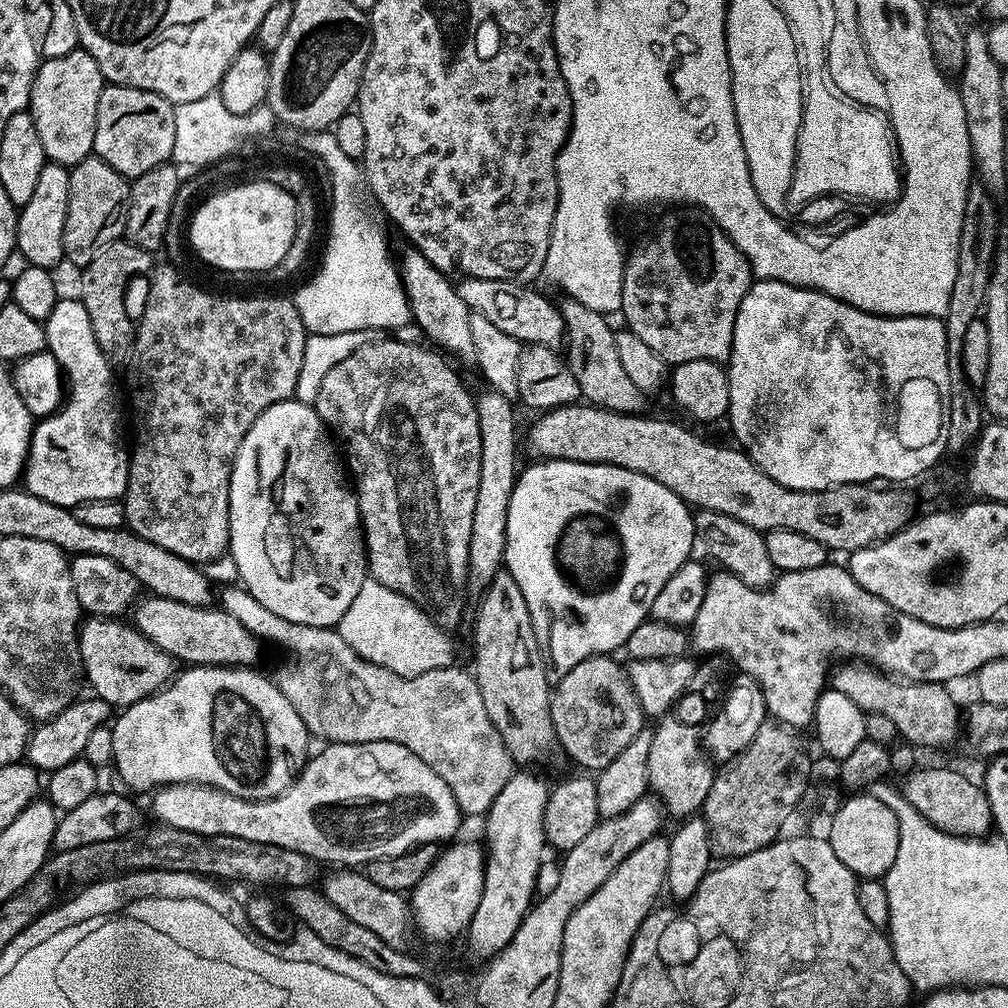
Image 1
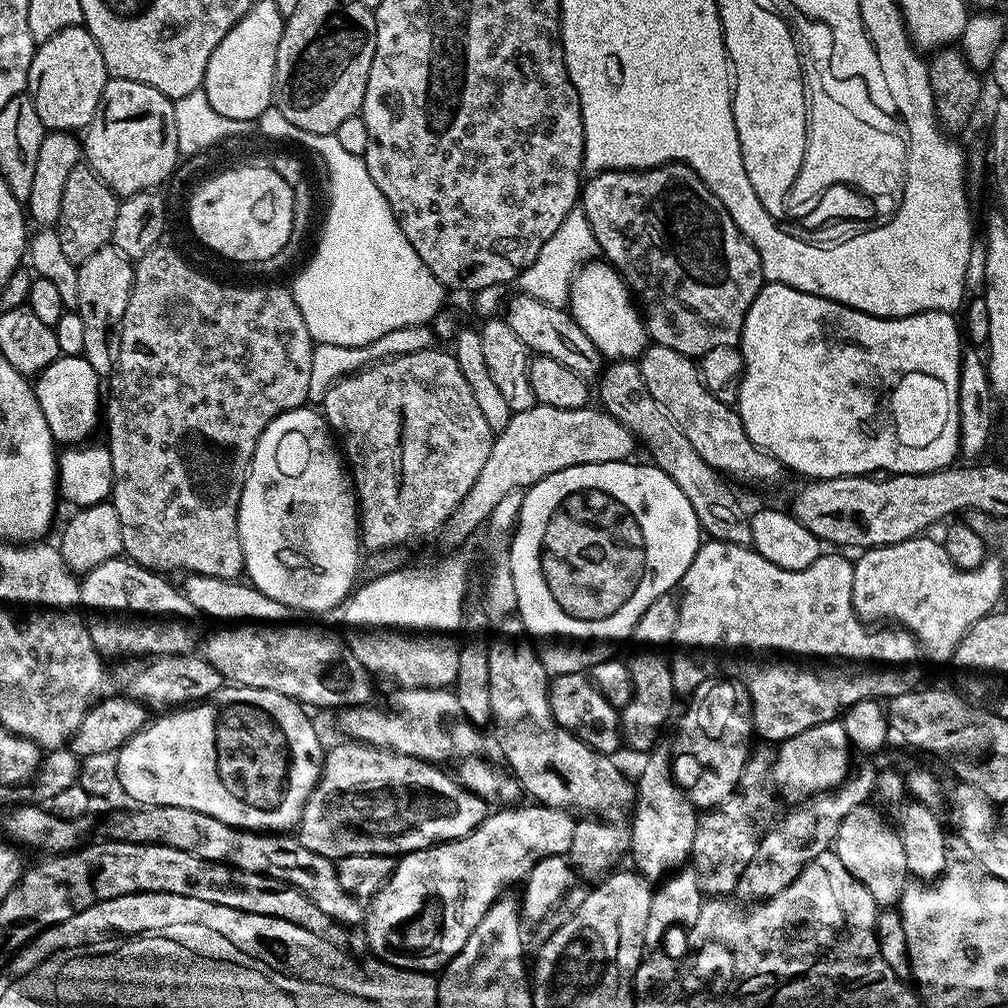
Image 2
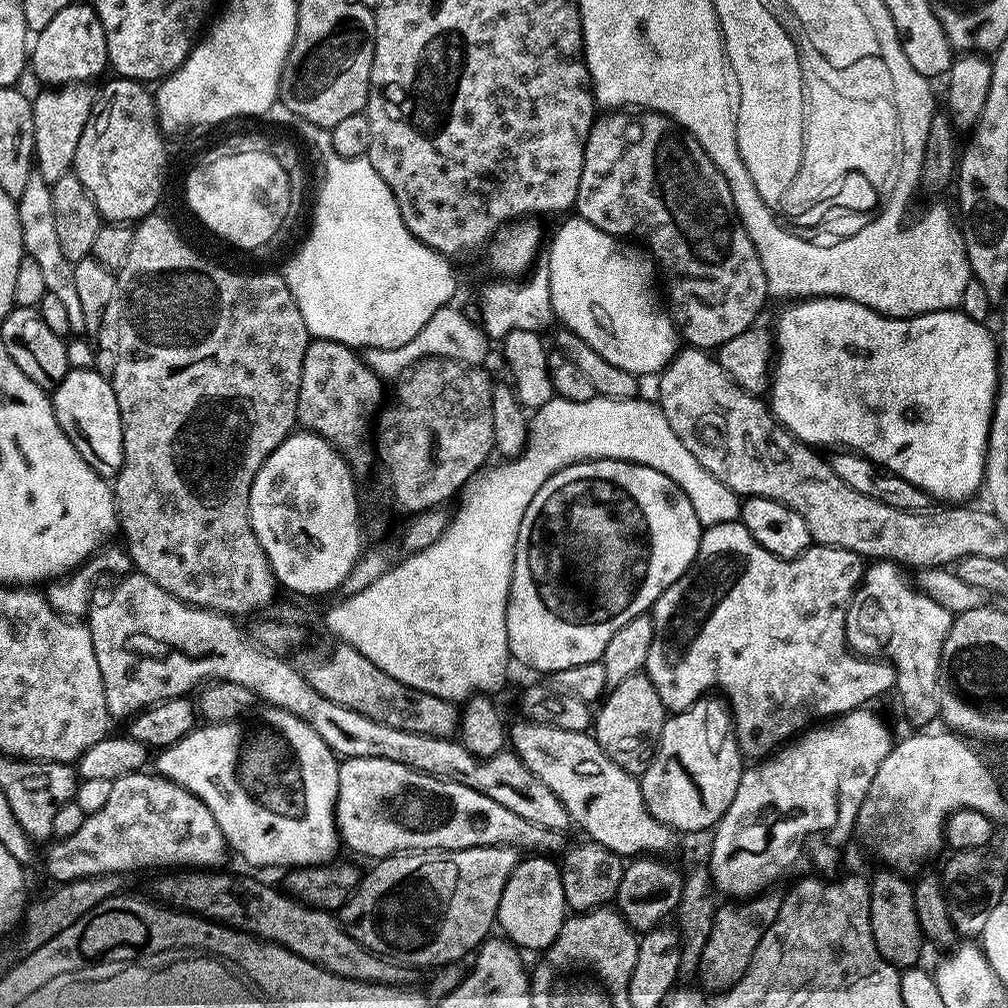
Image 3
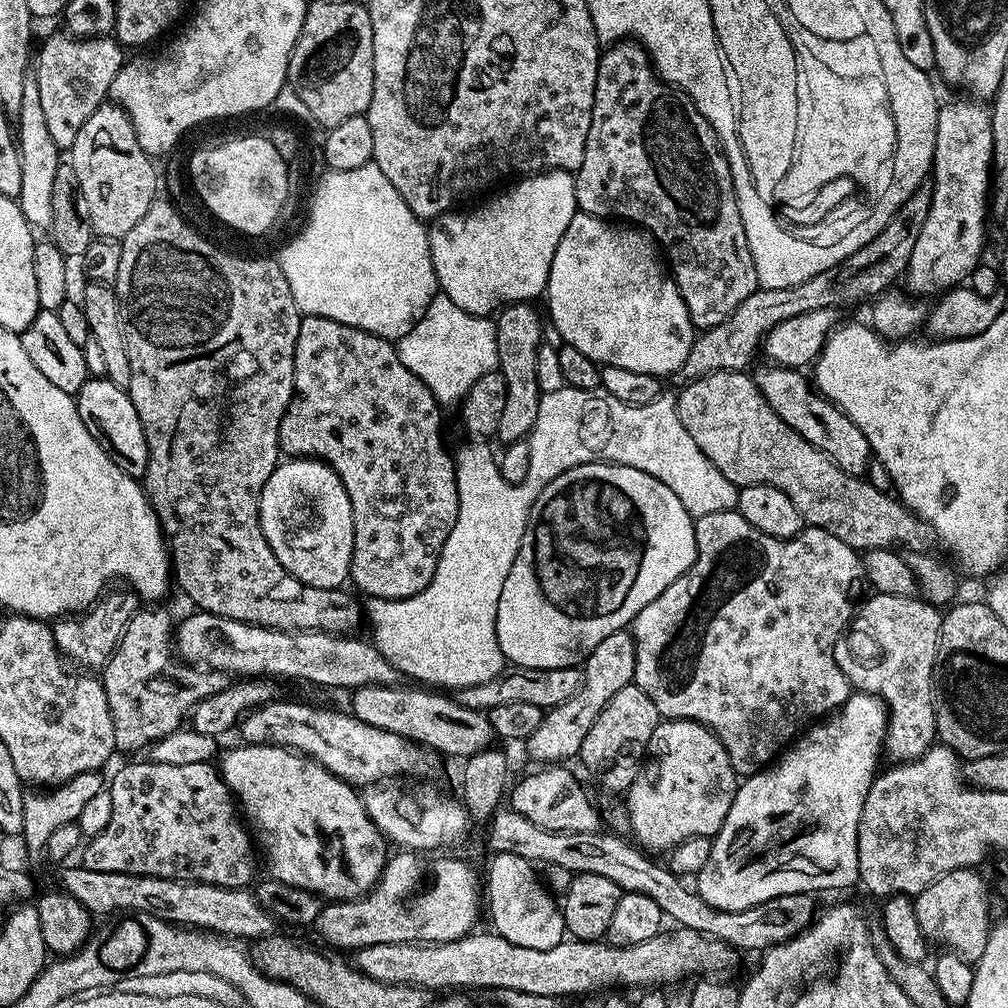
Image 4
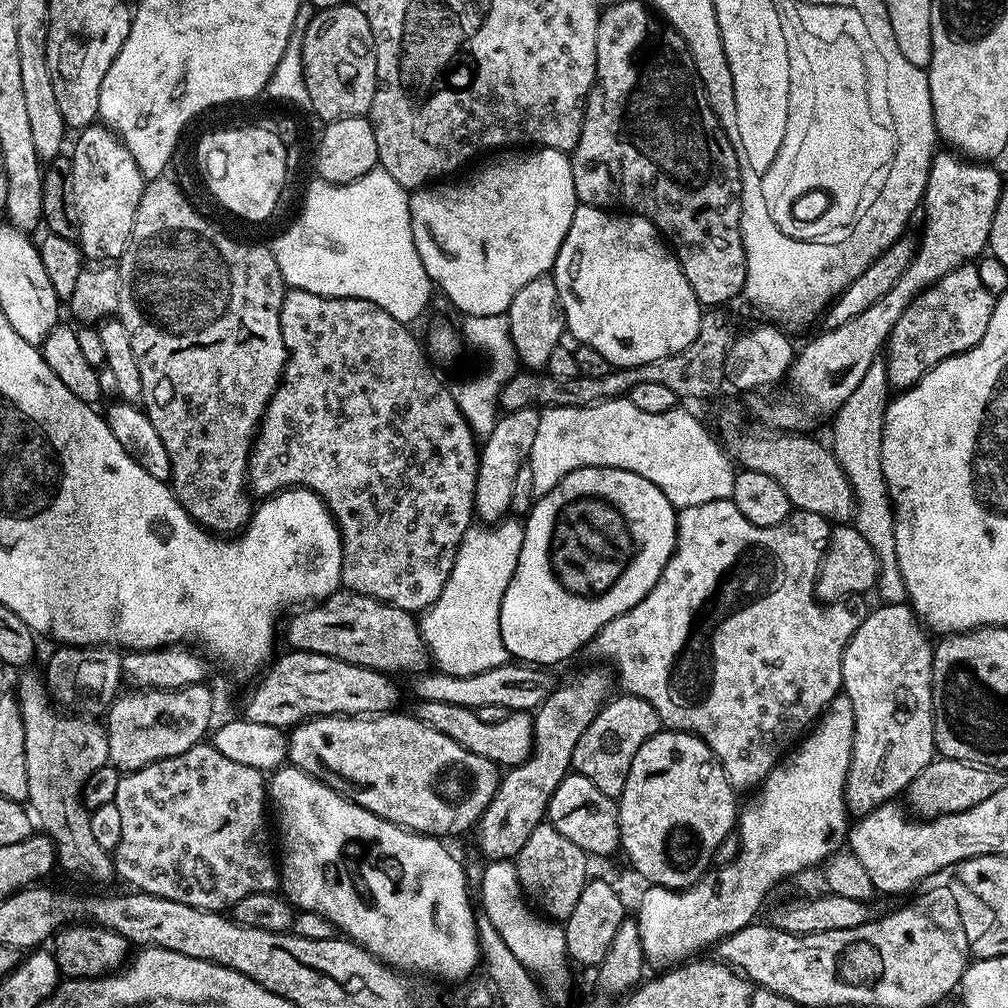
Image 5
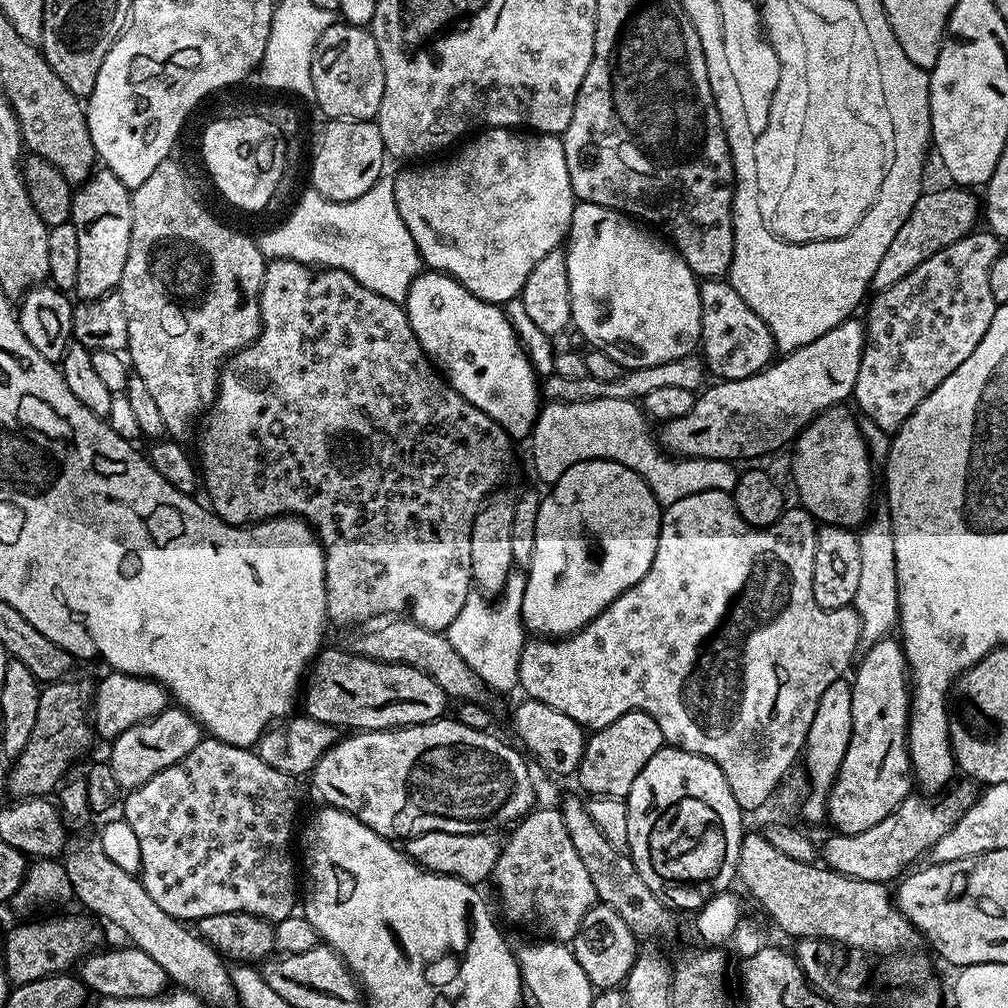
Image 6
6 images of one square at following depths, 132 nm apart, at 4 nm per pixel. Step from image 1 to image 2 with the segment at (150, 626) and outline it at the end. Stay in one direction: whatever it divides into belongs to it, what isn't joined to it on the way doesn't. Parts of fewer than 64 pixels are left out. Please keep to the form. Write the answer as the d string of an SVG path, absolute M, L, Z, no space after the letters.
M240 622L235 626L220 626L217 632L212 632L204 640L204 645L199 645L199 655L203 656L204 660L214 666L214 670L218 670L218 674L222 674L222 678L232 686L239 686L242 688L257 688L258 690L274 690L278 694L286 694L286 698L296 700L300 704L312 708L333 708L339 710L341 708L350 708L361 703L360 700L368 691L371 690L372 684L368 681L370 676L369 669L365 668L362 662L358 662L358 658L351 650L349 650L347 643L343 639L340 640L332 632L327 632L324 628L303 628L300 624L292 624L293 622L281 622L278 624L258 624L255 622Z

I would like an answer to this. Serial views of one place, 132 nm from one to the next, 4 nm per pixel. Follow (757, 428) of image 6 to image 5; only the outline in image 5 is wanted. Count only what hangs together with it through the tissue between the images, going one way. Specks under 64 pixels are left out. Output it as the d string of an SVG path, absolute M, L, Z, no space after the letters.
M952 150L937 151L936 157L932 159L932 169L922 201L924 233L918 236L916 252L912 255L910 266L906 266L906 274L894 282L886 298L878 298L878 302L858 314L858 318L843 326L821 331L821 336L814 337L801 352L799 349L795 353L786 383L772 394L777 396L769 400L764 394L751 397L753 410L764 415L765 422L769 424L765 425L769 429L784 434L800 434L808 430L815 420L835 414L846 398L854 394L858 382L866 378L866 370L870 370L872 363L885 351L888 335L894 326L898 326L902 310L910 306L912 299L954 269L985 255L994 210L1006 187L1006 180L992 167L991 163L977 162Z

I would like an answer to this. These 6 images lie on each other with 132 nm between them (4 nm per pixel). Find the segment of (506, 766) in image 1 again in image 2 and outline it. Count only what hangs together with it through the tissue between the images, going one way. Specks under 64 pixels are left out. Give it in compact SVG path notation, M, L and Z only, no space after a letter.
M451 687L447 688L400 688L393 698L392 712L383 712L380 708L364 708L353 706L339 709L336 724L345 732L345 737L363 744L371 744L373 748L385 747L393 752L400 752L403 756L413 756L416 760L429 762L444 762L440 760L459 761L466 756L481 755L484 740L480 737L481 729L471 724L462 714L462 706L458 706L458 698Z

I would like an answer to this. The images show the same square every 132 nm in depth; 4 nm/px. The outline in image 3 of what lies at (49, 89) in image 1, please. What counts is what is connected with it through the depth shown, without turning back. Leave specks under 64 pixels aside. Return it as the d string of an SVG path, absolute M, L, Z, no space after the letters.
M78 2L74 6L66 6L66 10L58 10L58 14L50 18L50 23L35 33L30 44L30 72L44 86L88 84L108 67L106 30L102 30L102 22L88 2Z

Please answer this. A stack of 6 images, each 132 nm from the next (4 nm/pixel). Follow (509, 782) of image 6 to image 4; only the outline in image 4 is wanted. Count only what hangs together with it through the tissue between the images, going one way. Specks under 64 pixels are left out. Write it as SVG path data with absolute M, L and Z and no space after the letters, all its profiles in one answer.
M277 698L247 712L238 725L238 733L244 744L277 744L309 756L330 770L330 774L353 786L371 786L389 778L428 778L442 763L431 748L390 734L390 730L378 730L378 726L370 726L344 712L311 708L308 704L287 704L283 698Z

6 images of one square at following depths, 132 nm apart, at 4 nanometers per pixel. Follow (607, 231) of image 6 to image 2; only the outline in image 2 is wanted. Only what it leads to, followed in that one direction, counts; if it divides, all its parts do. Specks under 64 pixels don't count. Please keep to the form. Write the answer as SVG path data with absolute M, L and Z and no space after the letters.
M589 262L572 280L570 311L578 326L586 330L586 338L598 346L601 356L609 361L636 360L650 343L644 318L628 283L607 262Z

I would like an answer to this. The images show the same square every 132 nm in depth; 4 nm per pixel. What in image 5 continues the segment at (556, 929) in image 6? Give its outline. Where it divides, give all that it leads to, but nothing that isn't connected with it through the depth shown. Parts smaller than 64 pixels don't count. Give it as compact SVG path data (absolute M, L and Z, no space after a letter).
M543 822L530 834L521 852L516 855L514 863L520 885L524 887L525 897L545 917L563 922L570 914L574 914L574 905L578 903L578 898L590 879L588 853L574 846L570 838L558 834L552 824Z

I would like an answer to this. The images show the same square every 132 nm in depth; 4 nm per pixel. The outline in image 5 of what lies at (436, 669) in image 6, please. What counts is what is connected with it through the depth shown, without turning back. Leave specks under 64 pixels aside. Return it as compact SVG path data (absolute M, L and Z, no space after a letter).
M337 590L326 599L313 603L305 612L300 612L288 624L288 629L283 629L282 636L288 639L287 647L298 652L313 652L326 654L330 658L338 658L347 664L372 668L376 672L397 674L419 674L429 671L430 657L428 647L420 633L417 617L413 613L402 610L384 600L376 600L366 594L358 594L347 590Z

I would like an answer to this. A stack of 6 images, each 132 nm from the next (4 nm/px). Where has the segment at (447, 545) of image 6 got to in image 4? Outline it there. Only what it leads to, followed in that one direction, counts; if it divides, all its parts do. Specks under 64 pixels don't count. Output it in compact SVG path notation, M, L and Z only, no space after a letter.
M304 316L304 317L303 317L303 319L301 319L301 322L300 322L300 325L299 325L299 326L298 326L298 342L297 342L297 343L296 343L296 349L295 349L295 350L294 350L294 390L293 390L293 391L292 391L292 397L291 397L291 398L290 398L290 406L289 406L289 407L288 407L288 409L287 409L287 410L286 410L286 414L285 414L285 415L284 415L284 417L283 417L283 418L282 418L282 426L281 426L281 427L280 427L280 450L281 450L281 453L283 453L283 455L284 455L284 456L285 456L285 457L288 457L288 458L311 458L311 459L313 459L313 460L321 460L321 461L322 461L322 463L324 463L324 464L329 464L329 465L330 465L330 466L331 466L331 467L332 467L332 469L333 469L333 470L334 470L334 474L338 474L338 478L339 478L339 479L340 479L340 481L341 481L341 482L342 482L342 486L343 486L343 487L344 487L344 489L345 489L345 490L346 490L346 494L347 494L347 495L348 495L348 497L349 497L349 498L350 498L350 506L351 506L351 507L352 507L352 517L353 517L353 518L354 518L354 534L355 534L355 535L356 535L356 549L354 549L354 550L353 550L353 551L352 551L352 571L351 571L351 573L350 573L350 580L351 580L351 583L353 583L353 582L354 582L354 583L356 583L356 584L357 584L357 586L358 586L358 587L360 587L360 588L361 588L361 590L362 590L362 591L364 591L364 592L365 592L365 594L366 594L366 595L365 595L365 597L368 597L368 598L371 598L371 599L373 599L373 600L401 600L401 599L402 599L402 598L410 598L410 597L411 597L411 596L413 596L413 595L414 595L414 594L418 594L418 593L419 593L419 592L421 592L421 591L422 591L422 590L426 590L426 586L430 586L430 578L434 578L434 570L438 570L438 558L439 558L439 557L440 557L440 555L441 555L441 554L442 554L442 546L446 546L446 538L447 538L447 537L448 537L448 535L449 535L449 534L450 534L450 530L451 530L451 529L452 529L452 527L453 527L453 526L454 526L454 522L455 522L455 521L456 521L456 519L457 519L457 518L458 518L458 510L459 510L459 509L460 509L460 499L459 499L459 498L458 498L458 482L457 482L457 481L456 481L456 462L455 462L455 459L454 459L454 456L453 456L453 453L452 453L452 452L451 452L451 451L450 451L450 448L449 448L449 452L448 452L448 448L447 448L447 446L446 446L446 445L444 445L444 432L443 432L443 430L442 430L442 429L440 429L440 412L442 412L442 406L441 406L441 404L440 404L440 403L438 403L438 401L437 401L437 400L436 400L436 399L435 399L435 398L434 398L434 394L430 394L430 390L429 390L429 389L428 389L428 387L427 387L427 386L426 386L426 385L424 385L424 383L423 383L423 382L422 382L422 378L418 378L418 377L417 377L417 376L415 376L415 375L414 375L414 374L413 374L413 372L411 372L411 371L410 371L410 370L406 370L406 366L402 366L402 358L401 358L401 357L400 357L400 356L399 356L399 355L398 355L398 354L397 354L397 352L396 352L396 344L395 344L395 343L393 343L393 341L391 341L391 340L384 340L384 339L382 339L382 337L380 337L380 336L375 336L375 335L374 335L374 334L370 334L370 333L369 333L369 332L367 332L367 331L366 331L366 330L362 330L362 329L361 329L361 328L355 328L355 327L354 327L354 326L346 326L346 325L345 325L345 324L343 324L343 323L342 323L342 322L334 322L334 318L322 318L322 317L321 317L321 316Z

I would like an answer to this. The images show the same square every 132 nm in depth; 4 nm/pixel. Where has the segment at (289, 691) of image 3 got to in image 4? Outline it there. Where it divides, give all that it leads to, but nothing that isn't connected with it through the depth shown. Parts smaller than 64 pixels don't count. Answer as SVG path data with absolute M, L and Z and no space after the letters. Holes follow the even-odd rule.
M148 606L136 612L112 651L112 657L102 669L102 683L106 690L106 702L110 706L110 718L114 722L117 749L121 753L136 752L139 748L140 751L147 750L154 742L166 738L166 734L174 734L189 719L192 709L202 702L202 698L210 698L210 694L226 690L229 682L227 672L197 668L180 659L174 647L174 619L170 613L163 612L160 606ZM544 766L541 772L532 772L529 776L524 776L520 781L513 783L510 788L510 800L512 796L512 804L510 804L511 811L522 814L526 818L530 818L530 822L534 822L534 826L542 826L542 830L547 832L598 832L601 831L602 824L600 824L600 812L596 809L596 804L594 801L588 797L588 792L586 789L580 785L580 780L575 776L574 773L568 769L568 766Z

